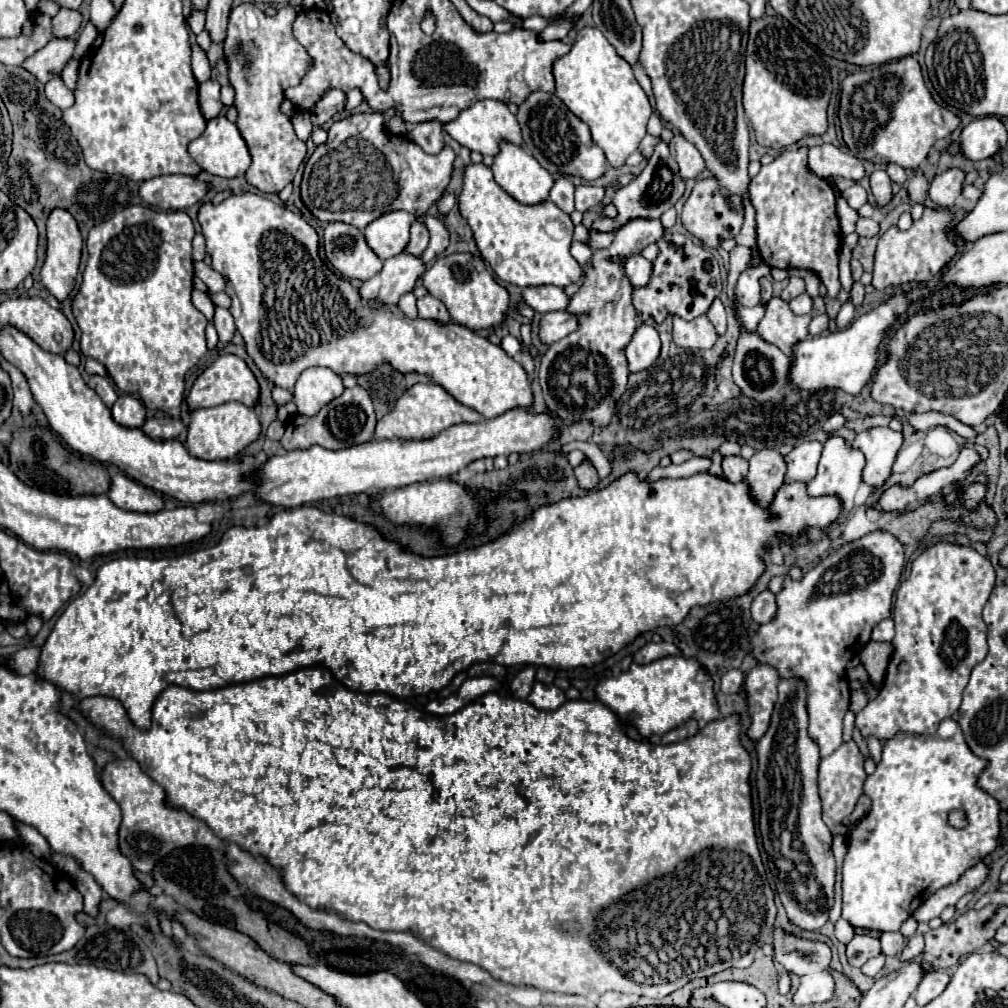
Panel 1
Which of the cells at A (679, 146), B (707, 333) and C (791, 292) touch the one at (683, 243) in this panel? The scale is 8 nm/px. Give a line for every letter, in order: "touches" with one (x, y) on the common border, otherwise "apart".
A: apart
B: touches (688, 319)
C: apart

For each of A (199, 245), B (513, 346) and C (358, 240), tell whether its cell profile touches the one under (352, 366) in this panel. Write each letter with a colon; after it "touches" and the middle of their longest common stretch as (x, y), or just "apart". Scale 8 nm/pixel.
A: touches (205, 244)
B: touches (507, 353)
C: touches (336, 273)

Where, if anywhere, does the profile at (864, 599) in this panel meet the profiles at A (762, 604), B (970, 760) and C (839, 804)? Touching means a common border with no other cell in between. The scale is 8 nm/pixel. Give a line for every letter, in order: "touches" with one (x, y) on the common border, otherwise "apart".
A: touches (775, 612)
B: apart
C: touches (833, 750)

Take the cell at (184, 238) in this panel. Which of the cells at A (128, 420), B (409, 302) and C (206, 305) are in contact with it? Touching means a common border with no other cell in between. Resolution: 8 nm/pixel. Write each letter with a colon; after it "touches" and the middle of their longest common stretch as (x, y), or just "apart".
A: touches (135, 396)
B: apart
C: touches (196, 307)

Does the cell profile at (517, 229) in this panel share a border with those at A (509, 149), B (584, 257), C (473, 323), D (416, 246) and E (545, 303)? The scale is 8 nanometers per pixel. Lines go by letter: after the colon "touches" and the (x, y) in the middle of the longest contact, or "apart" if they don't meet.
A: touches (511, 195)
B: touches (572, 255)
C: touches (483, 259)
D: apart
E: touches (544, 284)

